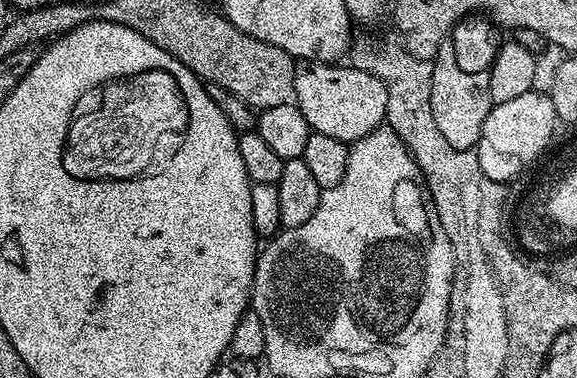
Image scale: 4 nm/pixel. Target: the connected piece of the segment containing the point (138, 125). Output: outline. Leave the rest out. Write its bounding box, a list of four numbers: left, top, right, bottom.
[63,68,187,180]

